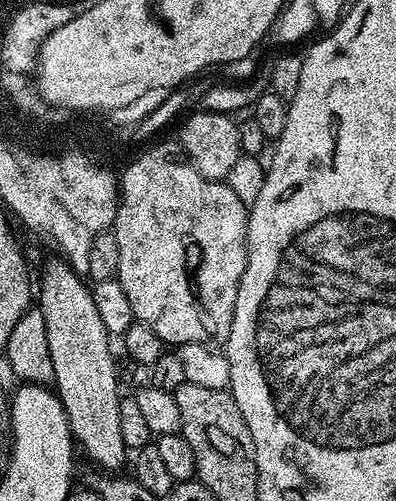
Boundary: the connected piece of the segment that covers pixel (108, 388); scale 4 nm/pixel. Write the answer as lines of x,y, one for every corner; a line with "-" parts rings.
54,257
43,267
43,280
38,280
37,283
37,309
45,317
45,333
49,333
49,355
53,361
53,373
55,374
53,380
54,390
57,392
59,399
63,403
63,408
67,414
67,420
71,426
71,434
78,446
81,448
82,454
83,451
92,459
94,466
96,468
102,469
107,473
115,473
120,470
119,467
123,462
128,462
129,459
129,448
125,445
125,437
121,437
121,424
120,424
120,414
121,409
119,408
119,401
121,398
121,392
119,392
119,375
115,372
115,359
111,356
111,343
113,343
112,336
108,335
107,327
101,325
101,317
97,314
97,309
100,304
97,300
91,296
91,291
86,287
83,282
85,282
84,276
79,275
73,270
70,265
67,264
62,258

